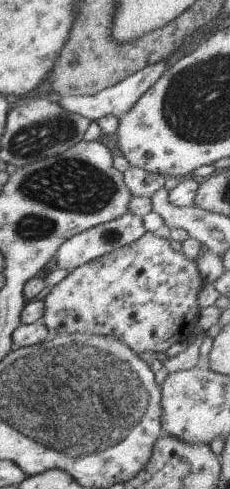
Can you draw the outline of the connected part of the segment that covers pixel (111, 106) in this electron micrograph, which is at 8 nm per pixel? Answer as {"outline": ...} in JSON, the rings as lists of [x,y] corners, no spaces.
{"outline":[[[163,59],[146,65],[95,95],[66,95],[57,103],[62,109],[91,121],[107,114],[119,119],[160,78],[166,69],[165,62],[166,59]]]}

